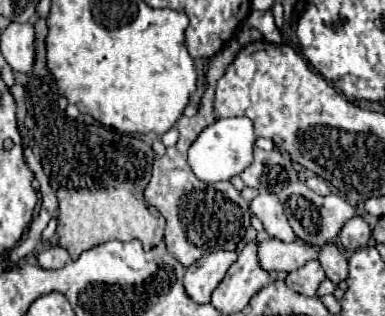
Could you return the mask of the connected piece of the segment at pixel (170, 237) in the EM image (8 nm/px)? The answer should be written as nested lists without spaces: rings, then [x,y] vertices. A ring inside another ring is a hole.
[[[230,40],[230,44],[226,44],[226,48],[222,48],[222,52],[216,54],[216,58],[208,70],[208,90],[202,96],[200,112],[192,118],[188,118],[188,116],[178,118],[176,128],[180,132],[180,138],[174,146],[166,148],[166,154],[162,158],[154,158],[152,178],[144,188],[144,200],[150,206],[154,206],[166,220],[166,228],[164,228],[166,248],[184,268],[194,264],[204,254],[210,254],[216,250],[236,250],[246,228],[250,226],[248,202],[240,196],[240,192],[228,182],[206,184],[206,182],[198,180],[186,162],[186,152],[188,152],[190,144],[196,140],[196,136],[200,134],[200,130],[216,120],[216,116],[212,112],[214,84],[224,74],[228,64],[234,60],[238,50],[240,50],[240,44],[236,40]]]

